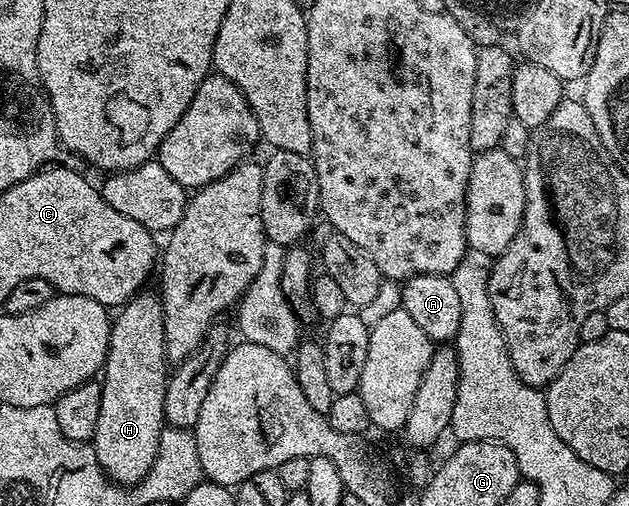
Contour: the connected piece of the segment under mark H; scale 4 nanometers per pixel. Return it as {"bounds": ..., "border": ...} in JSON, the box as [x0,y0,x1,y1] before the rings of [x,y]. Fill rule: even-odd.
{"bounds":[91,291,170,487],"border":[[[141,291],[115,314],[112,334],[108,340],[108,358],[102,370],[102,415],[98,415],[98,431],[94,431],[91,446],[96,450],[98,463],[104,473],[116,484],[125,487],[137,485],[156,461],[160,446],[160,432],[165,429],[164,400],[170,376],[170,362],[166,355],[164,338],[164,307],[155,292]]]}

